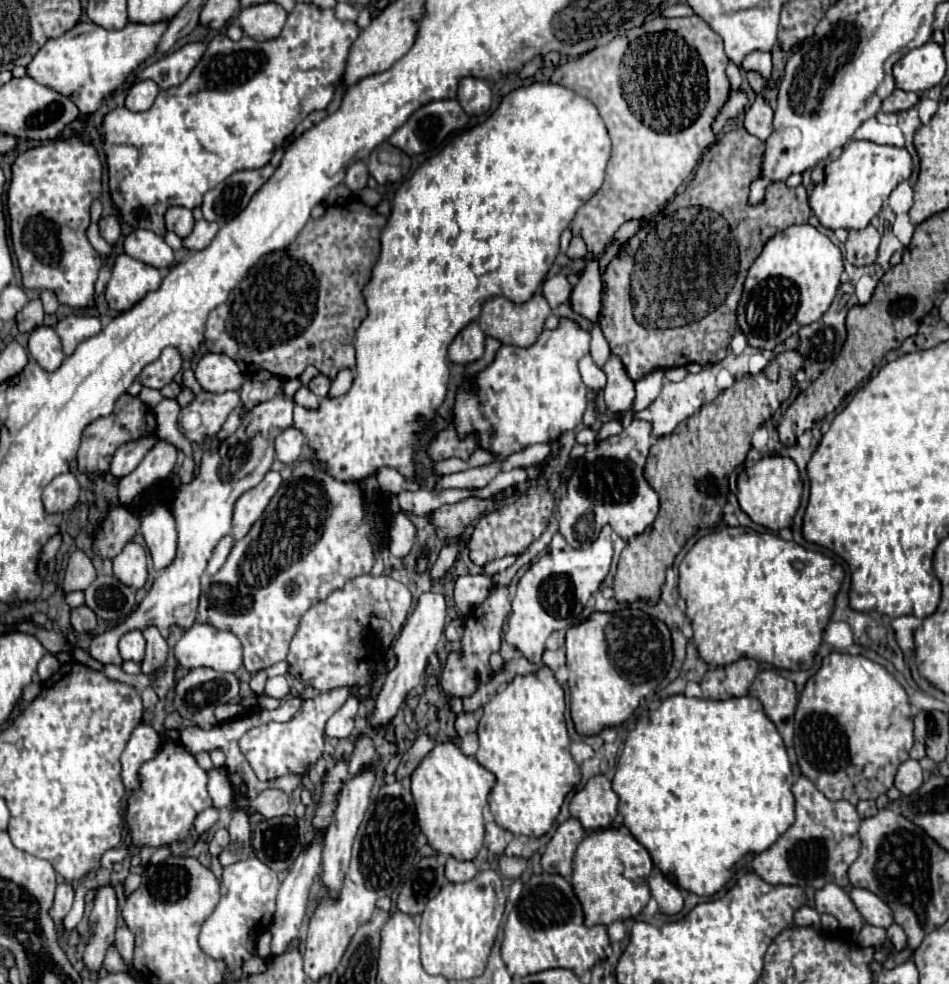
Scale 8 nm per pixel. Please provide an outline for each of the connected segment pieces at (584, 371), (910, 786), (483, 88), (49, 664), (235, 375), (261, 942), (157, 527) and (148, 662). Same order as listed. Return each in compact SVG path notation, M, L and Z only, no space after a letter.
M586 354L586 356L578 362L578 366L580 366L582 380L584 380L584 384L586 384L590 390L596 390L596 392L598 392L598 390L602 390L602 388L606 386L606 374L604 374L602 368L596 366L596 362L592 360L590 354Z
M906 760L904 764L900 764L894 786L904 794L910 796L914 790L918 790L918 786L922 786L922 768L916 760Z
M464 78L458 88L458 98L460 106L466 110L470 116L482 116L490 110L492 104L492 90L484 80L478 78Z
M48 652L48 654L44 654L44 658L38 662L38 678L44 682L44 680L48 680L58 668L60 668L58 658Z
M206 354L194 368L194 376L206 392L240 390L244 376L236 362L226 354Z
M266 931L260 935L256 942L256 954L262 959L268 959L271 956L271 940L270 932Z
M156 502L140 522L140 532L150 548L156 570L166 568L176 554L176 522L170 508Z
M156 626L144 628L142 634L146 638L146 658L142 662L142 674L152 674L164 664L164 660L168 656L168 644L160 636Z

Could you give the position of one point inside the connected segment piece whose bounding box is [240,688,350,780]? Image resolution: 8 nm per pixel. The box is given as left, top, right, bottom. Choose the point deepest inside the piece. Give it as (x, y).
(273, 750)

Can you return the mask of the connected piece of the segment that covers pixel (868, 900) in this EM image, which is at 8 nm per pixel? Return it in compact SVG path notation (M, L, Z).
M854 888L850 892L850 898L854 902L854 906L858 908L858 912L862 914L862 918L872 924L872 926L880 926L880 928L888 928L894 918L892 918L892 910L886 906L886 902L882 902L876 894L872 894L870 890L864 888Z

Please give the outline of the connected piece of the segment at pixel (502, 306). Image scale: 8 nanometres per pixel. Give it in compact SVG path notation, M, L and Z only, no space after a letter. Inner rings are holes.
M538 292L524 304L512 304L508 298L498 296L498 298L488 300L482 306L482 314L478 318L478 324L480 324L480 328L486 336L492 336L492 338L500 340L502 344L512 344L512 346L526 348L526 346L532 346L538 340L538 336L544 330L544 322L550 314L552 314L552 310L550 310L548 302Z

